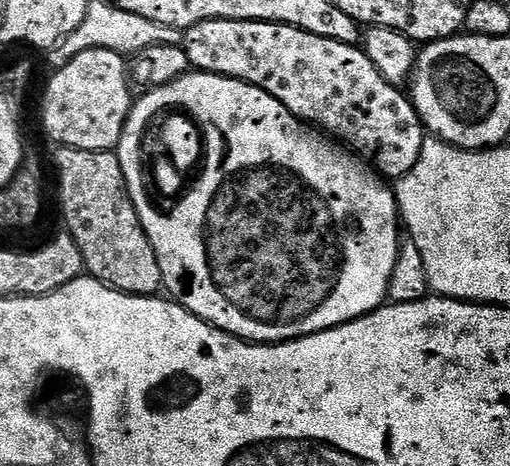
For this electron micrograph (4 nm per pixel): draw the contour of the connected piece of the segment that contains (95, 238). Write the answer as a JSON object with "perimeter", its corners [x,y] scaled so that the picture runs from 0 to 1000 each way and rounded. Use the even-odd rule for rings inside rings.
{"perimeter":[[[116,318],[114,328],[114,406],[122,412],[122,466],[129,472],[135,506],[143,509],[149,530],[157,530],[157,547],[167,584],[182,594],[188,603],[202,603],[206,612],[214,612],[220,620],[233,620],[239,629],[257,629],[263,637],[298,637],[304,635],[320,618],[318,592],[314,590],[314,556],[306,556],[306,539],[298,530],[298,521],[290,513],[290,504],[282,496],[282,487],[275,479],[275,461],[267,453],[267,444],[255,425],[255,412],[247,399],[243,384],[243,367],[235,358],[235,341],[229,326],[210,324],[165,324],[163,320]]]}

